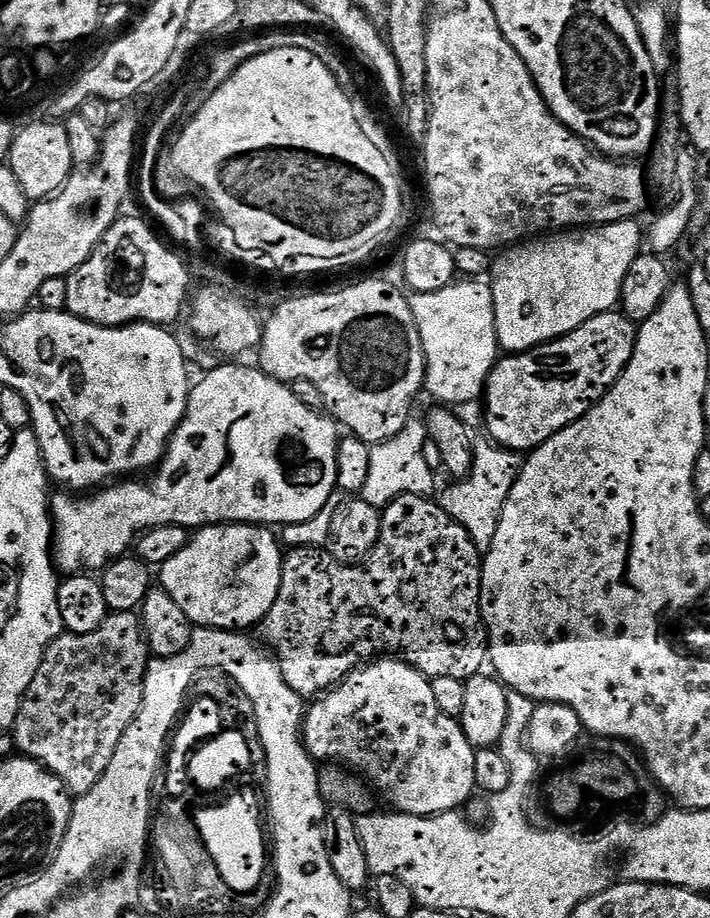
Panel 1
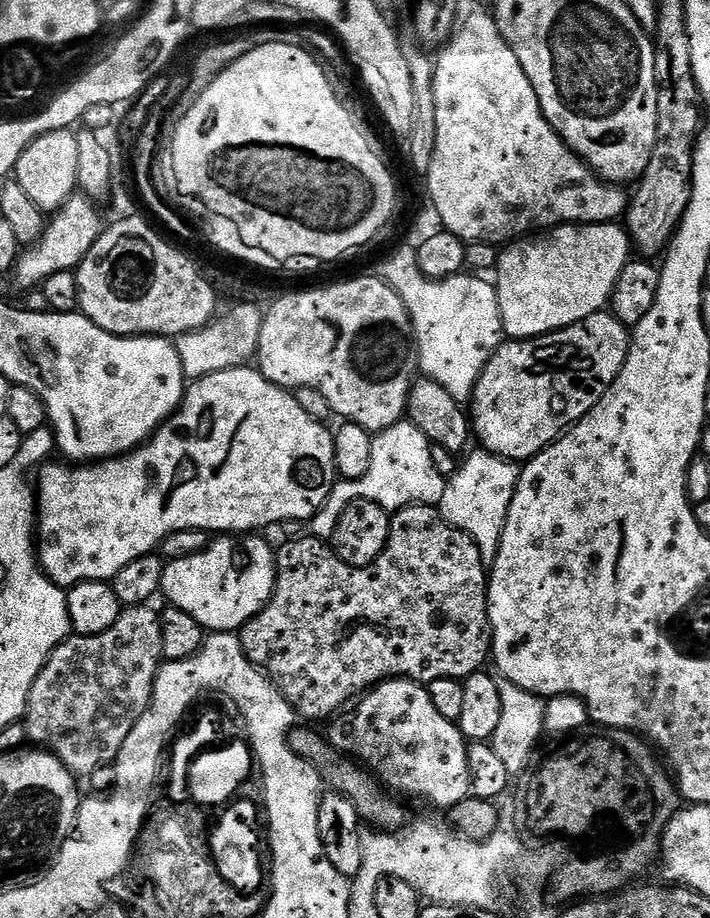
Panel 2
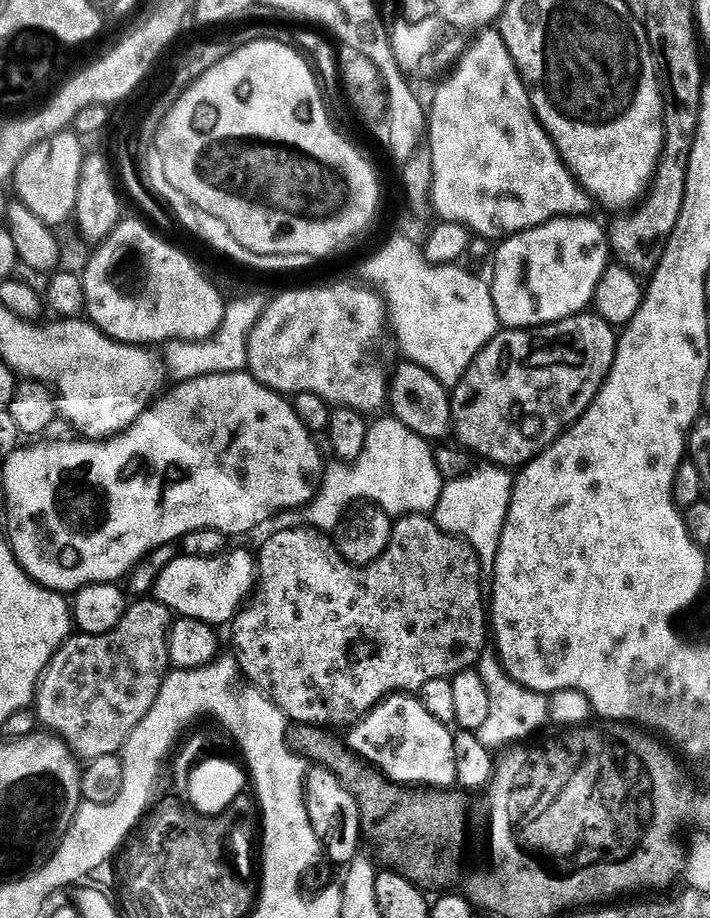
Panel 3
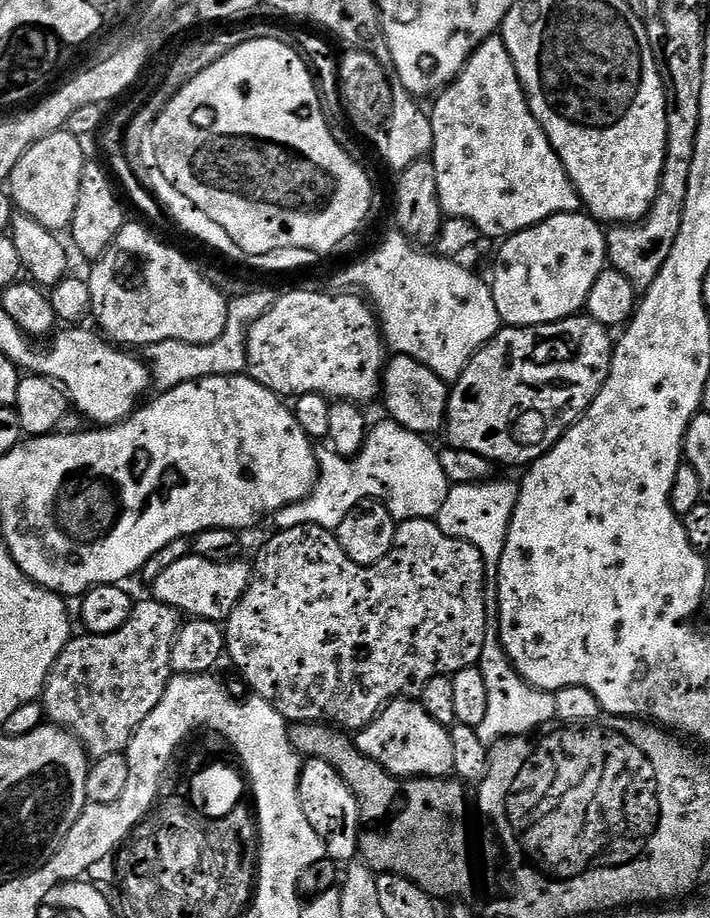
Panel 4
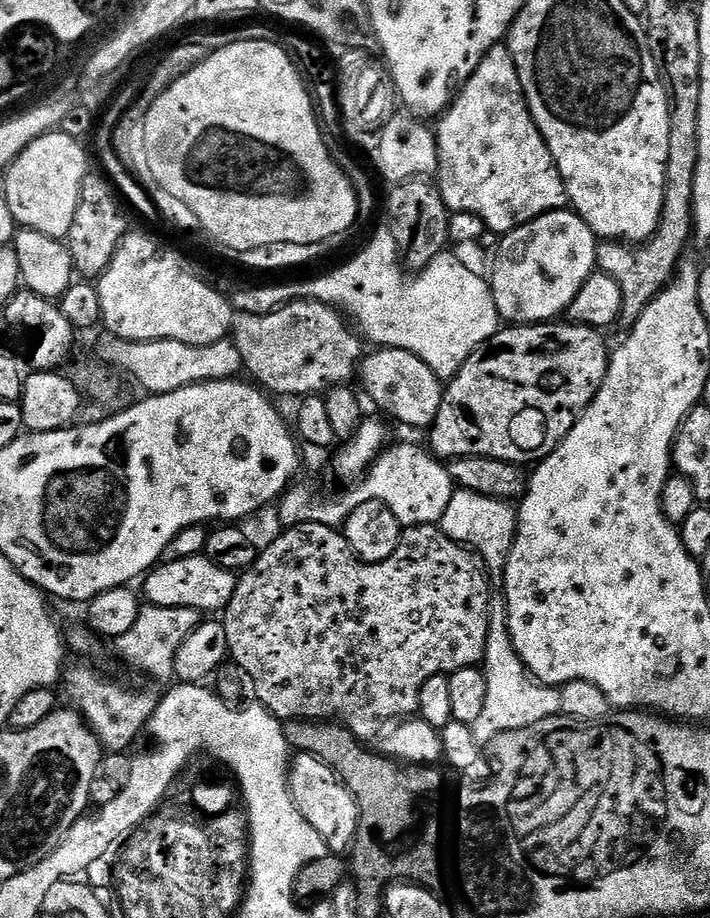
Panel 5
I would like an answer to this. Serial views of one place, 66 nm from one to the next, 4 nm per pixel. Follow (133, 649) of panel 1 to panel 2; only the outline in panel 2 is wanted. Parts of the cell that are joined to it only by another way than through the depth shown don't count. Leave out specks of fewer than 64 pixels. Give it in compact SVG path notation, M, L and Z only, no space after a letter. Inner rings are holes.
M134 604L121 611L118 622L114 622L110 630L102 630L102 634L93 636L69 635L48 655L48 661L28 695L28 708L22 723L28 732L28 740L56 755L73 776L92 776L99 768L107 764L109 767L122 750L122 742L126 742L130 730L134 730L142 714L146 714L152 705L154 682L164 660L161 619L161 613L155 612L152 606Z

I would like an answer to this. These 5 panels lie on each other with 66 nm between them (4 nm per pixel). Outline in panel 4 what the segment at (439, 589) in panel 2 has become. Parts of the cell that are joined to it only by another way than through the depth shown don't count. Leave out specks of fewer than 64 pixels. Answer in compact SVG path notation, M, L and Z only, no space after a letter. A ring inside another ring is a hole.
M435 519L399 521L396 525L394 546L390 550L390 554L386 554L386 558L382 558L382 562L371 564L370 566L358 566L357 564L350 562L346 558L342 546L338 546L335 531L327 528L319 528L313 524L303 524L302 526L294 526L293 528L280 528L277 533L277 536L270 537L269 540L261 546L260 553L256 556L256 565L253 563L250 568L248 589L244 591L244 597L242 597L242 599L234 606L234 610L223 625L223 630L227 659L229 661L232 659L233 666L244 675L245 682L252 687L251 691L255 693L255 695L262 697L266 702L270 702L270 706L274 706L274 710L278 710L278 714L282 714L285 720L289 722L331 724L341 730L359 730L367 726L367 724L380 713L380 709L391 704L393 700L419 697L420 691L424 689L426 682L430 682L430 678L434 678L435 676L452 676L453 674L462 671L464 668L475 668L479 665L482 646L486 642L486 602L484 601L484 594L486 591L484 580L486 581L486 573L484 571L484 559L482 558L482 554L478 554L478 550L474 550L474 546L470 546L470 542L442 534L442 530L436 524Z

